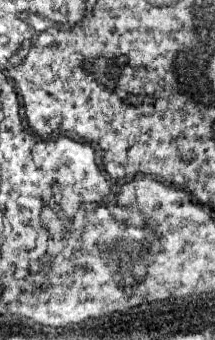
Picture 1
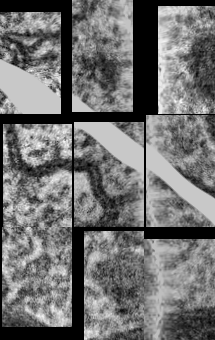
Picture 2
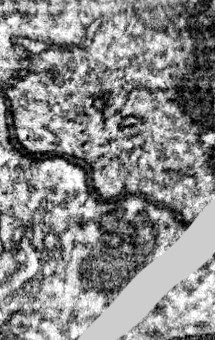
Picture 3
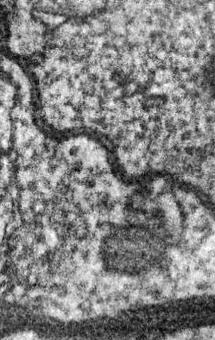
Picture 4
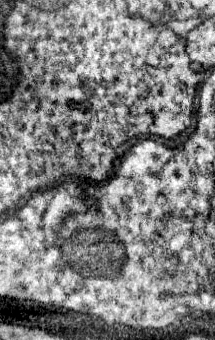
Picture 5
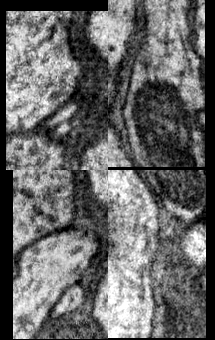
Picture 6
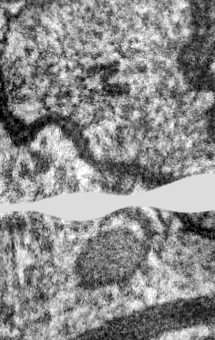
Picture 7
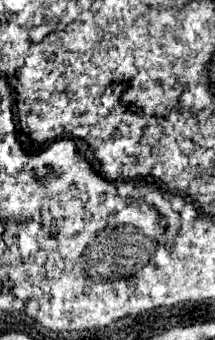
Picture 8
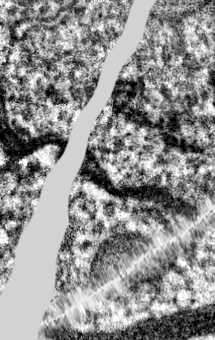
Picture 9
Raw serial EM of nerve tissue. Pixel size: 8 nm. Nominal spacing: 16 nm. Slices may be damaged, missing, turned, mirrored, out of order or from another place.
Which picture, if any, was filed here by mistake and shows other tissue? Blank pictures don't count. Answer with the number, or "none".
6

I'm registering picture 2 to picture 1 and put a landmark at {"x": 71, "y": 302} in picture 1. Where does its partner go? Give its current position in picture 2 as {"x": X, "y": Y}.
{"x": 66, "y": 306}

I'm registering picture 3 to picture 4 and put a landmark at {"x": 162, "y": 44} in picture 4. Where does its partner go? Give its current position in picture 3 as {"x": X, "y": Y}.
{"x": 139, "y": 67}

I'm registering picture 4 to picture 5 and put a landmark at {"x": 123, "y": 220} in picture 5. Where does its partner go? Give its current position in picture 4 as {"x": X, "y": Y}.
{"x": 104, "y": 216}

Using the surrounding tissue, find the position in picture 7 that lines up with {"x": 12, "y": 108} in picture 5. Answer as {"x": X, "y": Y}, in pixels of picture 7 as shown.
{"x": 185, "y": 94}

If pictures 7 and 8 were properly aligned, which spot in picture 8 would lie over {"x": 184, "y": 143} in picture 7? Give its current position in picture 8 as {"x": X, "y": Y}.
{"x": 200, "y": 160}

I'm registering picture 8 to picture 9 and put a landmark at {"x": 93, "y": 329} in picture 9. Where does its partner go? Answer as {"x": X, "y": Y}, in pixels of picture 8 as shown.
{"x": 67, "y": 325}

